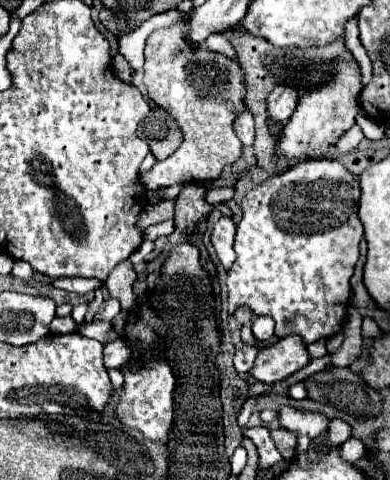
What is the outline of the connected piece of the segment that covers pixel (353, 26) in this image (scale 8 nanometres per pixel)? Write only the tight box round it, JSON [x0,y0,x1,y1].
[345,16,371,86]

